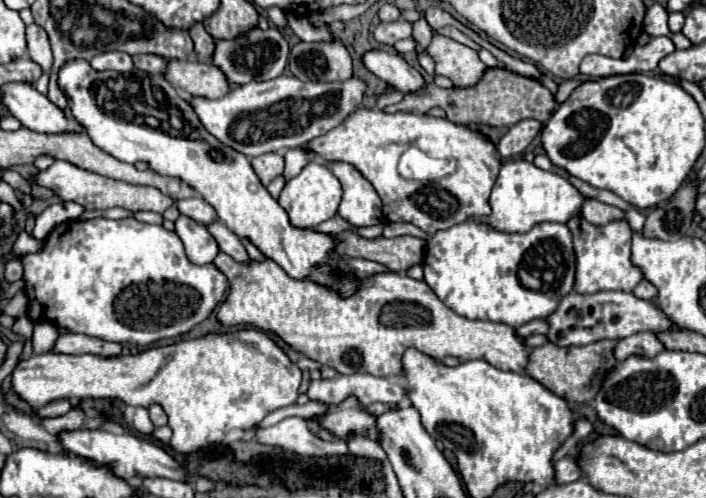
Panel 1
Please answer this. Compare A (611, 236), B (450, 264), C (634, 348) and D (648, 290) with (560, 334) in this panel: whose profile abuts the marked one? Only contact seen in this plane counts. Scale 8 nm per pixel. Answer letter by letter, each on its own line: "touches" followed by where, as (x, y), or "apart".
A: touches (601, 291)
B: touches (559, 303)
C: touches (637, 332)
D: touches (641, 298)

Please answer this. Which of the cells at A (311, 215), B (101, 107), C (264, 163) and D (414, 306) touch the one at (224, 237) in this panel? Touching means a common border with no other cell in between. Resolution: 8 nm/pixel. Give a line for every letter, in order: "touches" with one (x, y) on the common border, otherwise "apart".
A: apart
B: touches (229, 229)
C: apart
D: touches (235, 260)

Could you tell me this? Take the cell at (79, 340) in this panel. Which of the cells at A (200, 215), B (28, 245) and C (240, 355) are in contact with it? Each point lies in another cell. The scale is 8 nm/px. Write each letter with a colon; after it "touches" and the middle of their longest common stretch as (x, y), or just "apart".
A: apart
B: apart
C: touches (85, 353)

